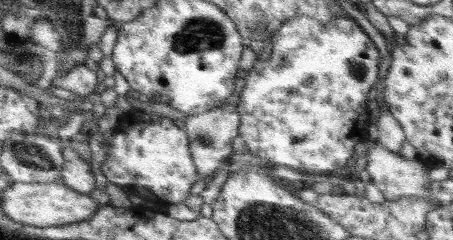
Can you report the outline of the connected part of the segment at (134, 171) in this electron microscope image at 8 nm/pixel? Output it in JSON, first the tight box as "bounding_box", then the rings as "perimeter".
{"bounding_box":[100,118,200,204],"perimeter":[[[150,118],[128,124],[126,130],[116,129],[107,142],[106,158],[100,166],[107,180],[130,191],[144,188],[151,200],[163,199],[170,204],[185,201],[190,188],[200,179],[190,154],[188,136],[170,118]]]}

